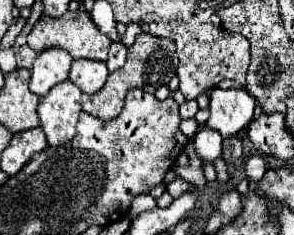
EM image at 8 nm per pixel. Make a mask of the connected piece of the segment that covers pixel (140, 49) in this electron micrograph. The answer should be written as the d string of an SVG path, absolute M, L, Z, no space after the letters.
M139 34L135 38L133 46L129 48L125 66L121 70L117 70L117 72L111 72L105 86L99 92L83 94L83 112L91 114L91 116L97 116L101 120L111 120L111 118L119 116L127 90L141 88L141 90L145 90L149 94L155 94L155 90L159 86L169 84L169 80L177 74L177 66L179 66L179 58L177 58L173 40L157 38L157 36L151 36L151 34Z

